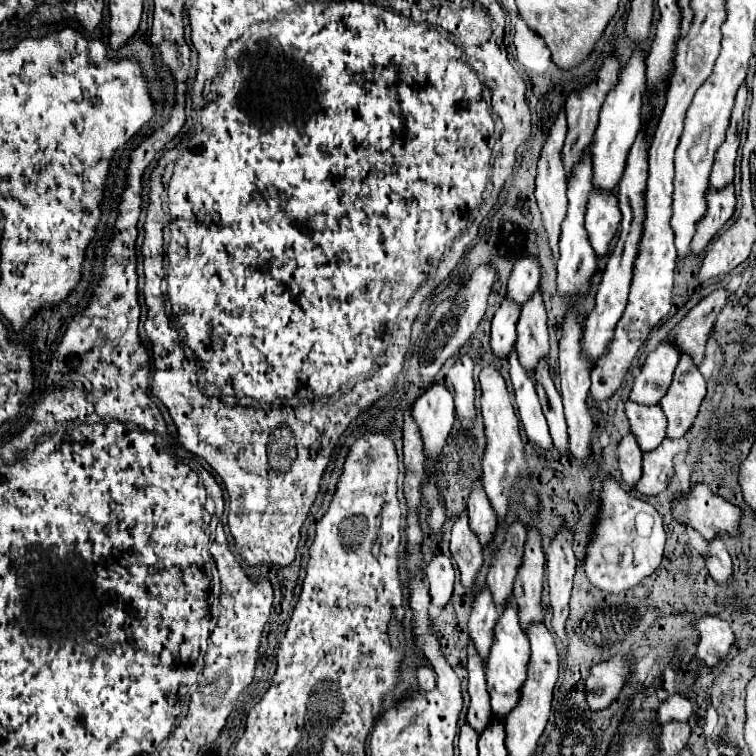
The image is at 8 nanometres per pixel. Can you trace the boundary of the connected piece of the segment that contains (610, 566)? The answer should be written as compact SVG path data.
M607 481L603 487L603 513L599 527L587 547L585 571L589 581L605 593L621 593L649 577L663 559L666 532L662 517L653 505L639 505L639 499L629 495L619 483Z

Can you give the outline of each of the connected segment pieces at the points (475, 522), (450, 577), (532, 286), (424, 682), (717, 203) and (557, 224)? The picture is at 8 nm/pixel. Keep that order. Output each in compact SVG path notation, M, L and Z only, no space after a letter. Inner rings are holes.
M475 481L475 485L473 485L473 491L471 491L471 497L469 497L469 503L467 503L467 511L469 511L467 515L469 515L471 531L477 535L479 543L483 547L487 547L495 537L497 519L495 519L491 505L489 505L489 499L483 491L481 481Z
M435 555L433 561L427 565L425 573L431 585L431 603L443 609L451 599L455 581L455 569L451 565L451 559L445 555Z
M519 259L507 283L507 299L523 307L539 287L539 263L535 259Z
M419 663L415 667L415 679L417 679L417 689L419 691L431 691L435 687L435 671L425 665L425 663Z
M725 187L723 191L711 191L707 193L707 219L699 223L699 231L695 233L695 239L691 243L691 253L701 255L707 247L707 243L721 231L721 227L733 217L735 213L735 193L733 187Z
M559 111L557 121L553 123L549 137L543 145L541 151L541 159L539 159L539 167L537 167L537 187L535 187L535 197L537 197L537 207L541 211L541 219L543 219L543 227L547 233L547 243L551 247L551 255L553 255L553 263L557 263L559 259L559 235L561 235L561 223L565 219L565 211L567 211L567 197L565 197L565 175L563 175L563 163L561 163L561 149L563 149L563 141L565 141L565 133L567 133L567 123L565 123L565 111Z

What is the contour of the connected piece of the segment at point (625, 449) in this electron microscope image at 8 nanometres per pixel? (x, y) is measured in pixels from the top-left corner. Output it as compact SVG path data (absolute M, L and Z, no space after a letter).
M631 433L625 435L623 441L619 443L617 457L619 457L619 469L621 469L627 489L633 489L641 479L641 455L643 455L643 451L639 449L635 435L631 435Z

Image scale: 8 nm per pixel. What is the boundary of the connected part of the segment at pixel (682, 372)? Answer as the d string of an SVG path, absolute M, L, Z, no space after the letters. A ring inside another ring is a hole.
M681 355L673 383L659 401L667 415L667 437L683 437L693 425L701 401L707 393L707 379L701 375L691 355Z

